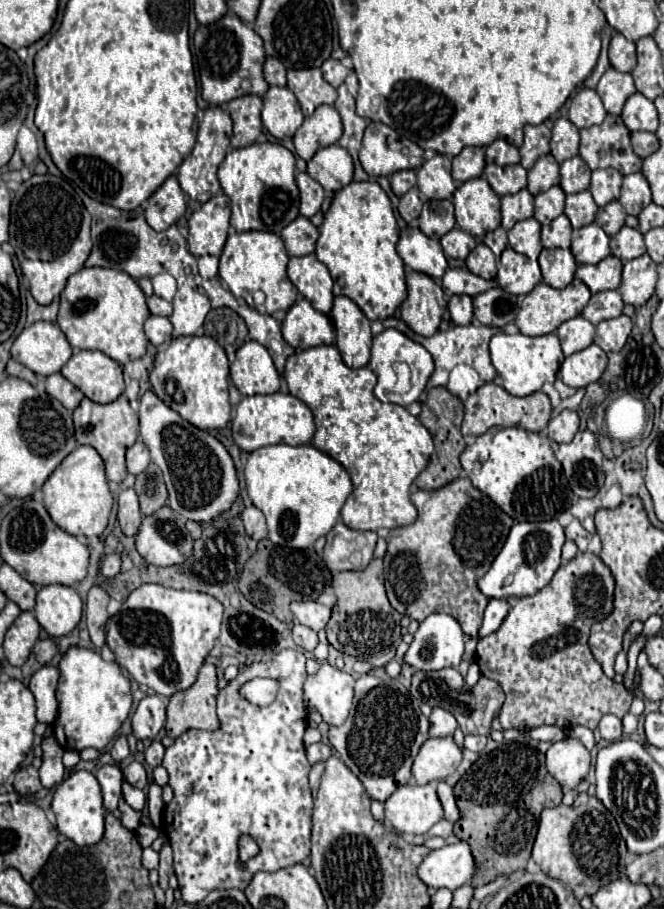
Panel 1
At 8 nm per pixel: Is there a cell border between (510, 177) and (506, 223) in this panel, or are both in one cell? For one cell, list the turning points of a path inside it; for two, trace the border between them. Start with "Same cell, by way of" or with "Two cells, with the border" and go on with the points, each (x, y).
Two cells, with the border (500, 198), (504, 197), (505, 195), (518, 193), (519, 191), (521, 191), (521, 189), (527, 188)

